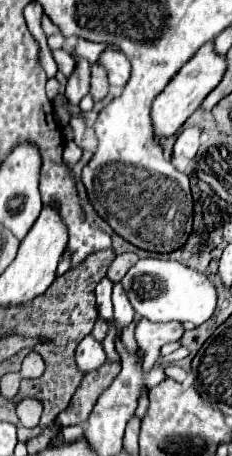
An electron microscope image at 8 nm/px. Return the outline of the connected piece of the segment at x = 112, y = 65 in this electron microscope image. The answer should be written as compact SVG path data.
M107 47L99 61L97 61L101 67L105 67L107 71L107 77L109 77L109 85L119 85L123 87L129 79L129 73L131 73L131 65L129 65L129 59L115 47Z

